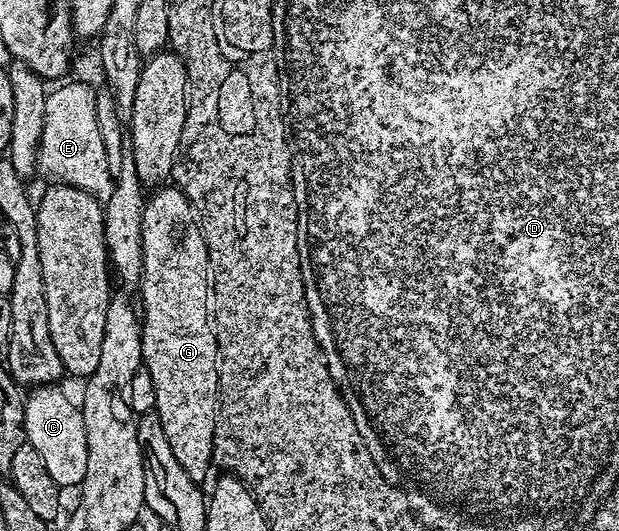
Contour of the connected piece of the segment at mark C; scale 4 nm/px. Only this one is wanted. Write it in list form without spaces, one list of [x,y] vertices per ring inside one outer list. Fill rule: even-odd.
[[[58,385],[36,387],[25,396],[26,442],[44,457],[44,465],[59,488],[77,488],[84,481],[84,473],[88,473],[88,437],[84,433],[81,410],[60,388]]]

